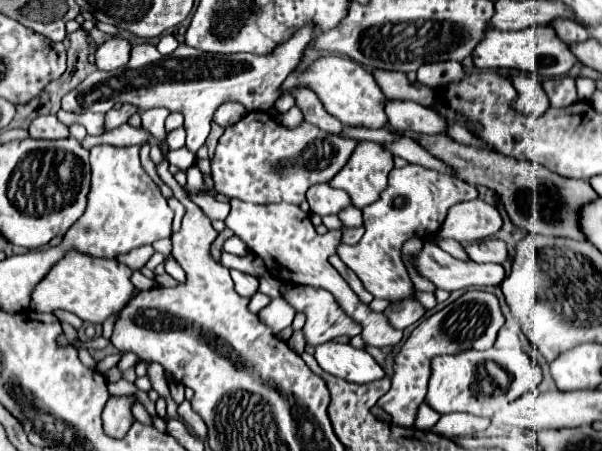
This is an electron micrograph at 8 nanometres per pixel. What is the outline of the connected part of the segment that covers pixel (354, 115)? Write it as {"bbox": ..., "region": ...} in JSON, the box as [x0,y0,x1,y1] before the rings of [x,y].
{"bbox":[281,55,389,129],"region":[[[327,55],[317,59],[305,73],[291,73],[281,89],[289,89],[295,85],[305,85],[311,91],[319,95],[323,101],[325,109],[337,117],[343,125],[349,127],[367,127],[367,129],[385,129],[389,125],[387,115],[385,115],[385,93],[377,89],[377,83],[373,75],[359,63],[355,63],[349,57],[337,57],[337,55]]]}

